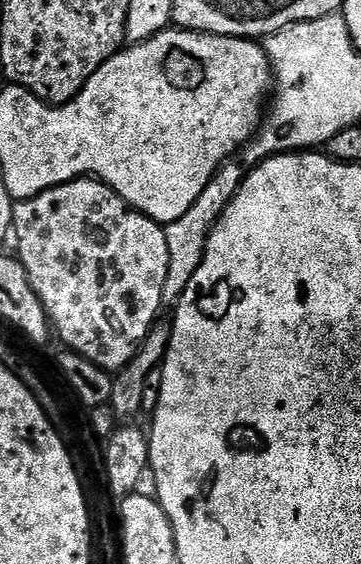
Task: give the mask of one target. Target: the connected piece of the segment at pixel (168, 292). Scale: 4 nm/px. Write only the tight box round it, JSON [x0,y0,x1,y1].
[163,158,248,305]

